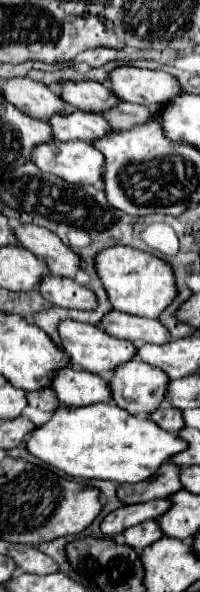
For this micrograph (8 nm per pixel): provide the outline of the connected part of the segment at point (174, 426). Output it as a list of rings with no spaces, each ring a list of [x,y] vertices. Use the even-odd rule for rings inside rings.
[[[168,406],[168,408],[160,408],[160,412],[154,412],[150,416],[154,422],[160,422],[160,426],[170,432],[170,434],[176,434],[184,428],[184,418],[182,418],[182,410],[174,408],[174,406]]]

